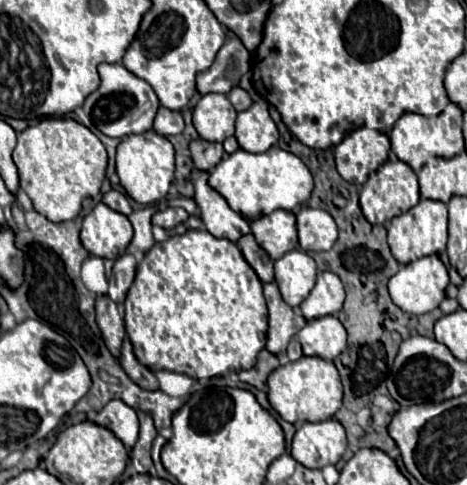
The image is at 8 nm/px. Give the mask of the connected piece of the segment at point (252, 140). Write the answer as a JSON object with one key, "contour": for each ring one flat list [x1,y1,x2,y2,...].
{"contour":[[253,103,251,109,237,115,235,139,247,153,263,153,279,141,279,131,269,117,267,105]]}

